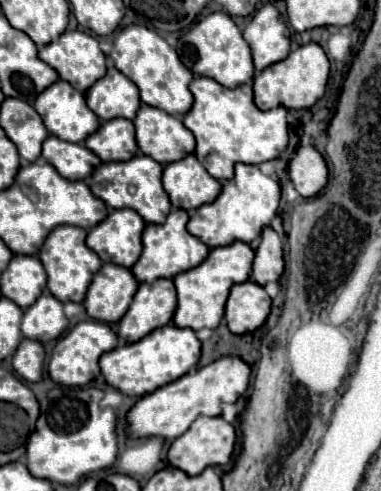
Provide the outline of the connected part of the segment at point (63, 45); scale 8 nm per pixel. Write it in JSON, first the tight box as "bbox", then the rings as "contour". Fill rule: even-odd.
{"bbox":[39,31,105,93],"contour":[[[65,31],[57,41],[39,49],[39,59],[51,65],[63,81],[75,85],[81,93],[85,93],[105,73],[105,55],[99,49],[99,41],[83,31]]]}

